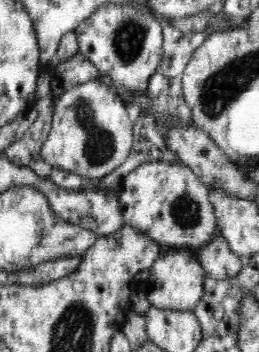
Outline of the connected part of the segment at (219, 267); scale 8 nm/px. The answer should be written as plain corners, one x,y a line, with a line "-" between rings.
222,235
212,245
205,246
198,259
204,274
220,280
238,276
243,267
240,256
229,248

